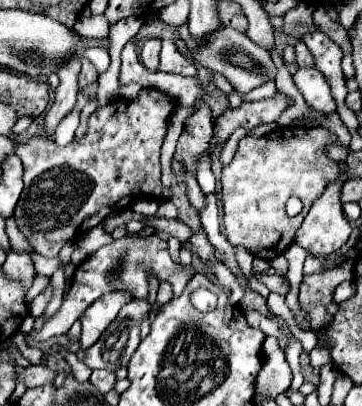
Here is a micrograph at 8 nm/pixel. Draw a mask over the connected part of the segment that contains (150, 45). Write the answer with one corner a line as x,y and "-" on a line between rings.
159,38
145,40
143,46
141,46
141,62
151,72
155,72
157,66
159,66
159,50
161,50
161,40

